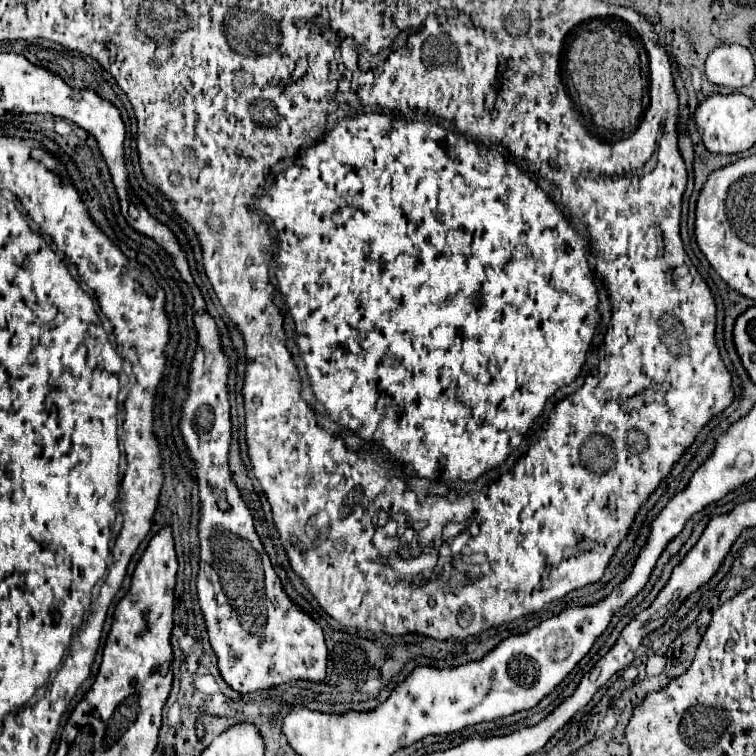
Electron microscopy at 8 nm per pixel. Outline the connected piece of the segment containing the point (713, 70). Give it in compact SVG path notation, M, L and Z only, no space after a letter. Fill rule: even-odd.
M739 44L717 46L709 52L705 62L705 76L711 84L743 88L755 78L755 64L751 52Z

